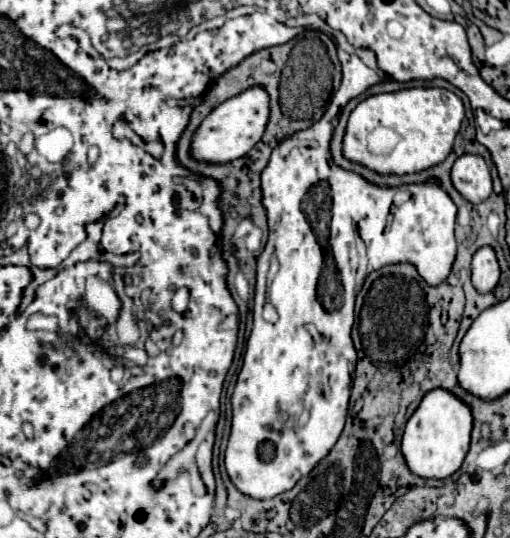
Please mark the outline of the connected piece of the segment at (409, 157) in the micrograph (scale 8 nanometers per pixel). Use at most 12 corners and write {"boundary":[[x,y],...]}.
{"boundary":[[446,88],[362,100],[344,156],[380,174],[440,164],[464,120]]}

